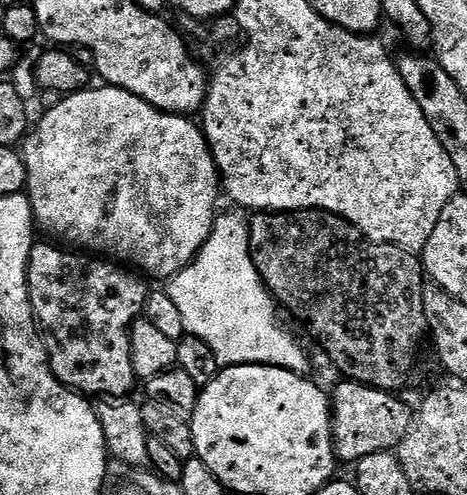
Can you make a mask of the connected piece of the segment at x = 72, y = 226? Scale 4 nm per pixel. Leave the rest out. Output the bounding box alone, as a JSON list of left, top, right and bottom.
[20,84,220,280]

